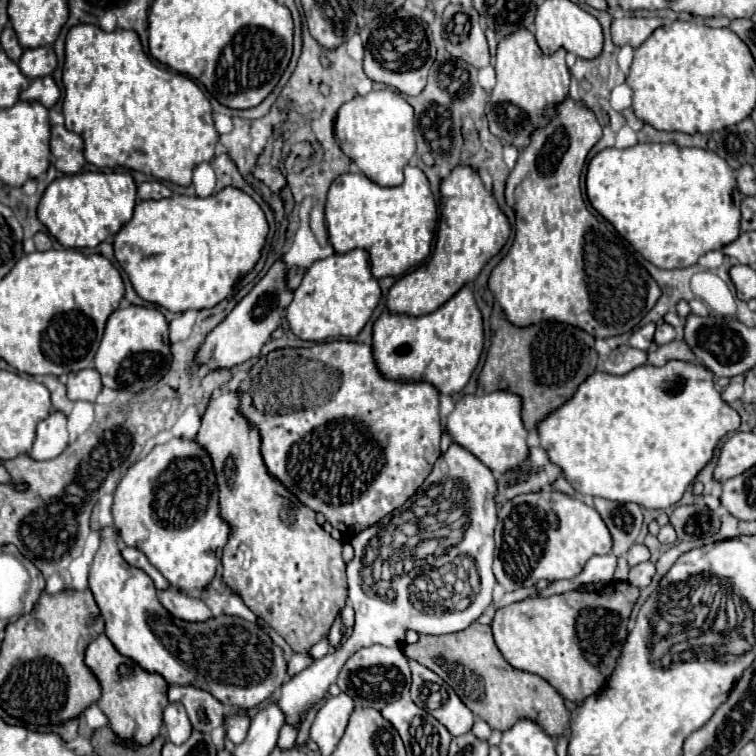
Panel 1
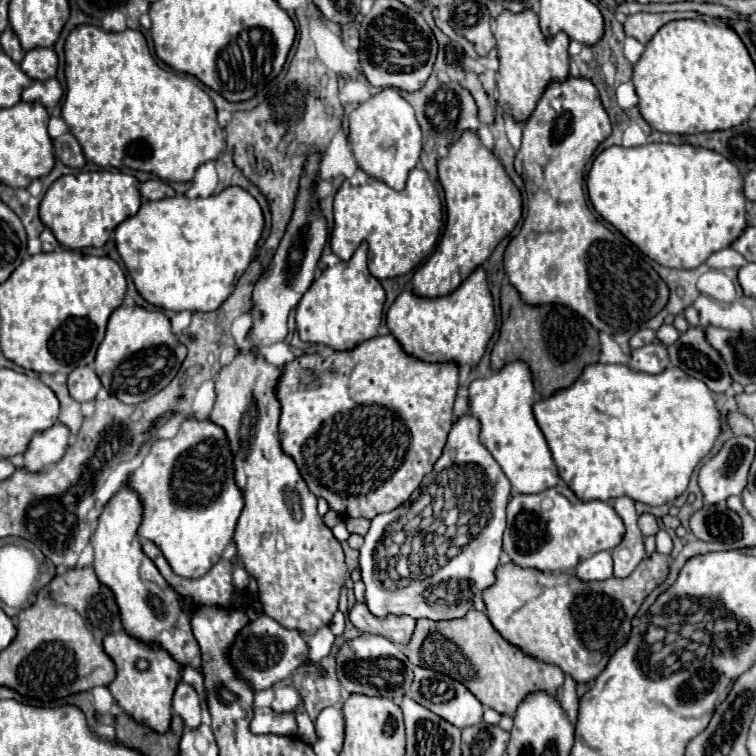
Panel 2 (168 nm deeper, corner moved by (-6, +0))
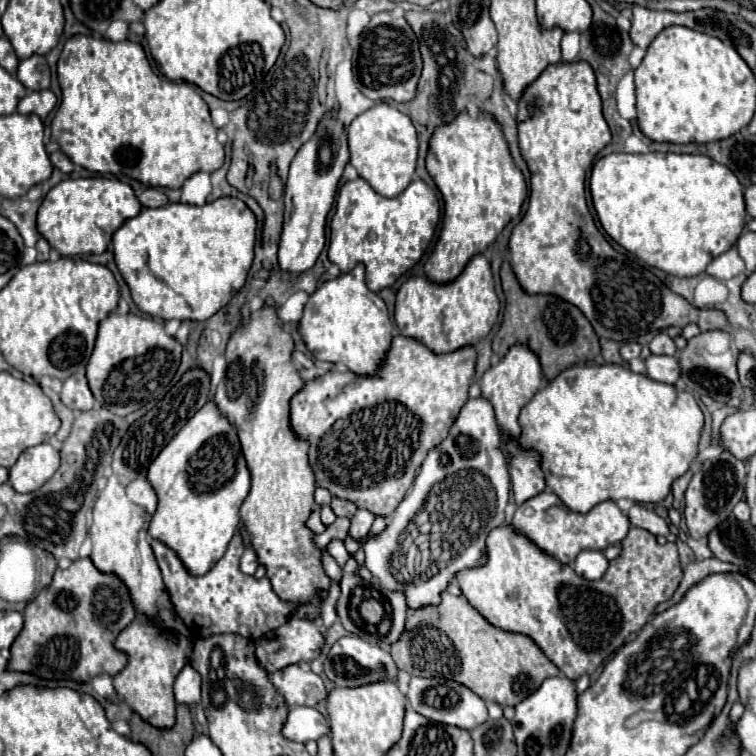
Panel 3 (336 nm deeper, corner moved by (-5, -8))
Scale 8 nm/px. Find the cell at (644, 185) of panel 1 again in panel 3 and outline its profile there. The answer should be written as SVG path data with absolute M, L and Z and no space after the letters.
M611 153L593 165L589 189L605 233L643 263L677 277L703 273L715 257L737 243L745 227L744 187L725 165L705 155Z

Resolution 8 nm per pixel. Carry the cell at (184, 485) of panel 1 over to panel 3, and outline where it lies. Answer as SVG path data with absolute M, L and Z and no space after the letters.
M205 403L163 447L149 465L147 479L159 499L157 511L149 523L149 535L173 549L193 577L207 573L227 551L227 545L239 525L239 507L249 493L249 469L241 453L237 431L217 411L215 403Z

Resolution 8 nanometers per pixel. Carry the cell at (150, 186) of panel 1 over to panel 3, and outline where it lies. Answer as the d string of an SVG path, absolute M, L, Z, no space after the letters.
M145 189L139 195L139 201L141 201L143 207L151 207L151 209L157 209L157 207L167 205L167 199L165 199L163 191L159 191L159 189Z

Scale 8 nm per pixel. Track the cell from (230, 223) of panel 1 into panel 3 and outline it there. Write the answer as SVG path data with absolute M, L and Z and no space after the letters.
M221 197L221 199L215 199L213 203L205 203L201 207L197 205L183 205L181 198L177 203L169 203L165 207L159 207L159 209L143 209L137 217L133 219L127 219L113 235L113 247L115 247L115 263L117 263L117 269L119 273L123 275L123 279L127 281L129 289L131 289L131 297L135 301L135 305L143 311L143 313L149 313L153 317L161 317L165 321L169 319L189 319L189 321L205 321L209 317L213 317L221 307L225 307L231 299L231 295L235 291L239 291L245 281L247 281L247 273L251 269L251 263L253 263L253 247L255 247L255 237L257 237L257 219L255 215L251 213L251 209L247 209L247 205L235 197Z

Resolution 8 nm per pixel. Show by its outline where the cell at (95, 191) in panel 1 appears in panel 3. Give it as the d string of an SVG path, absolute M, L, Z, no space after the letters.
M65 179L45 195L37 213L37 229L63 257L89 253L99 255L107 249L113 233L123 225L123 221L135 217L139 211L141 203L133 189L119 179Z

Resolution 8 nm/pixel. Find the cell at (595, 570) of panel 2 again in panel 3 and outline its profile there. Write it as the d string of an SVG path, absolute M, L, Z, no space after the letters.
M587 549L587 551L581 551L581 553L577 555L577 559L575 559L575 563L573 563L573 569L575 569L575 573L579 573L581 577L595 581L595 579L603 577L603 573L607 571L607 565L609 565L609 561L603 557L601 551L591 551L591 549Z

